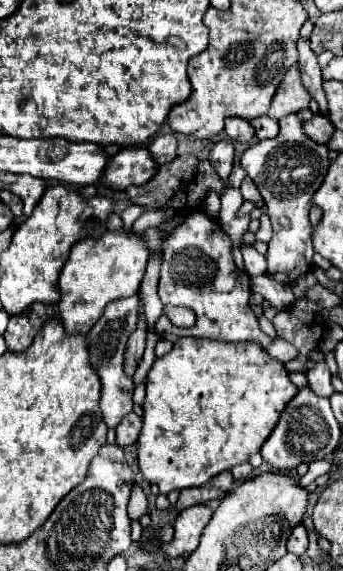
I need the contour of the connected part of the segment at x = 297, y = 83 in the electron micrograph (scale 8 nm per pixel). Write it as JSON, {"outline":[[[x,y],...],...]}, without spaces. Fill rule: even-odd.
{"outline":[[[293,64],[293,68],[289,68],[285,78],[281,80],[267,116],[273,120],[279,120],[283,116],[305,110],[309,106],[309,102],[311,102],[311,96],[307,94],[307,90],[301,84],[301,74],[299,74],[297,64]]]}

